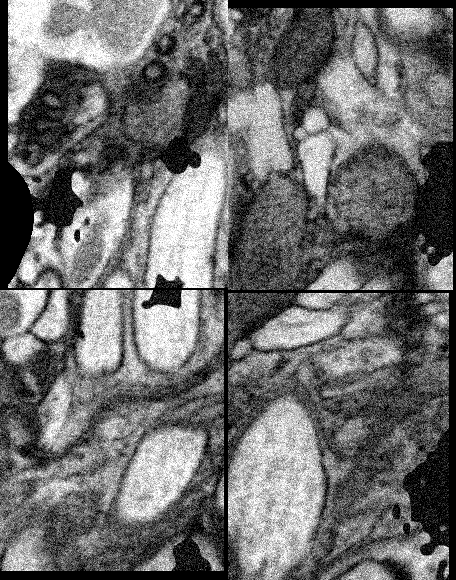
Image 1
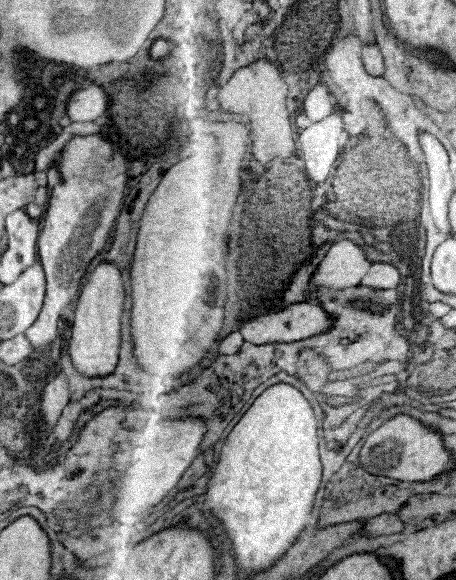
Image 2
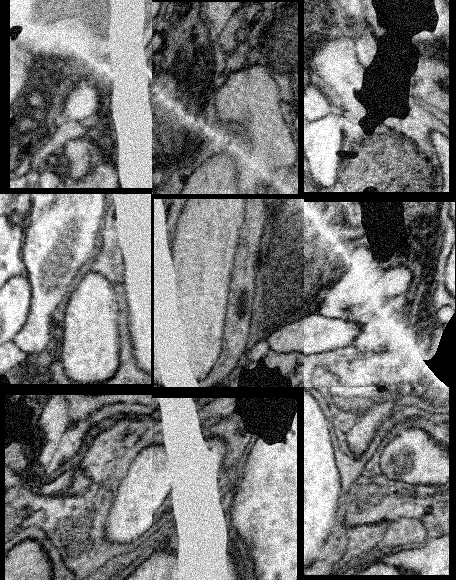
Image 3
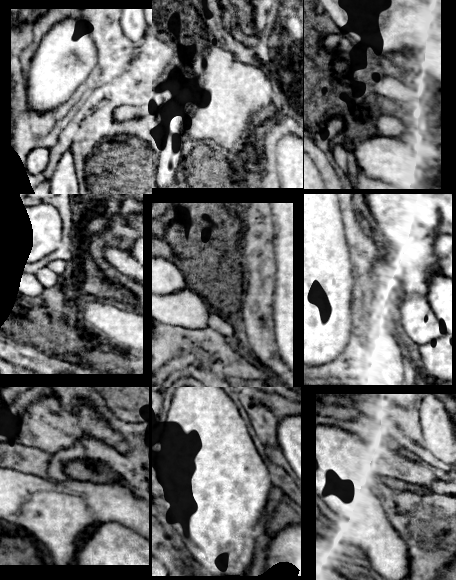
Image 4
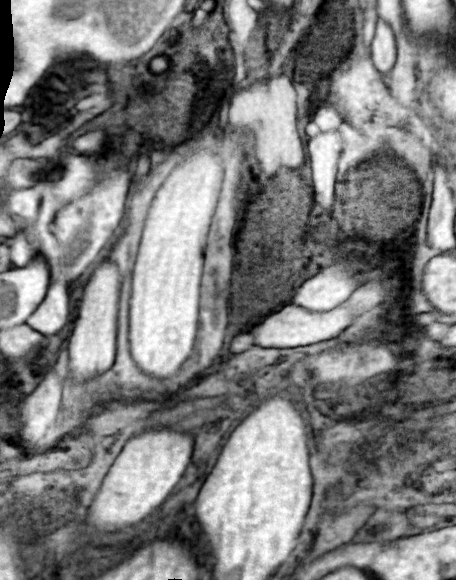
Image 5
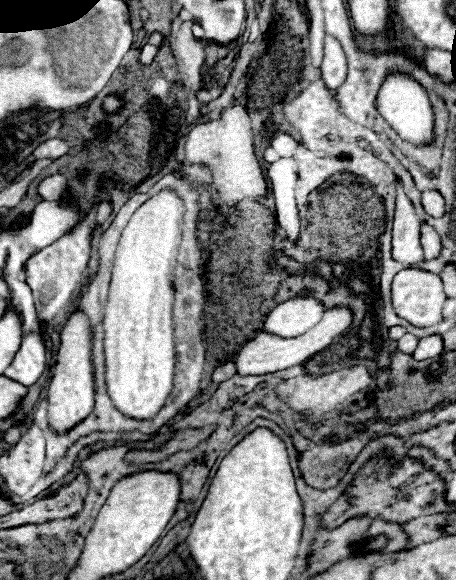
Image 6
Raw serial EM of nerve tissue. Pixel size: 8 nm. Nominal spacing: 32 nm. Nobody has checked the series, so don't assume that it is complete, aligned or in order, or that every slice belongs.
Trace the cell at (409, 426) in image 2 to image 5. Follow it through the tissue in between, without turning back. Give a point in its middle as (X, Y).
(385, 459)

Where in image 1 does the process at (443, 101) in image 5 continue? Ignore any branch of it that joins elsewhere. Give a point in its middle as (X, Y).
(440, 86)

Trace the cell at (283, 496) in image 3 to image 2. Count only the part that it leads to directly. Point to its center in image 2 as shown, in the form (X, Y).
(264, 487)

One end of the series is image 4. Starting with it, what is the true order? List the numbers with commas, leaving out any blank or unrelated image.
4, 6, 5, 1, 3, 2

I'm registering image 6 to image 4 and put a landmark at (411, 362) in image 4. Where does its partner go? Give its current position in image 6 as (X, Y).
(38, 404)

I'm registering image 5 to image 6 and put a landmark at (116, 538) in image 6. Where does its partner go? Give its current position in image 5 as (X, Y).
(123, 498)

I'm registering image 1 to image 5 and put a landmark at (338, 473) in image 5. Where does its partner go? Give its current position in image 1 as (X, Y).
(350, 471)

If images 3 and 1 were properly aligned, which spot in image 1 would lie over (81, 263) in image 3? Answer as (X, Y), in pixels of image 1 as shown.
(110, 253)

